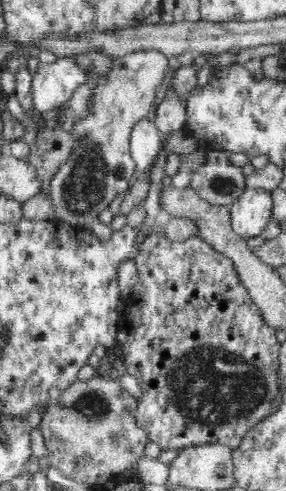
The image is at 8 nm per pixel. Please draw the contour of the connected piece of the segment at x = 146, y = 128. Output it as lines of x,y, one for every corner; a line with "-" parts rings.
148,118
140,120
135,129
134,146
131,155
136,163
136,172
142,172
157,158
161,148
159,130

